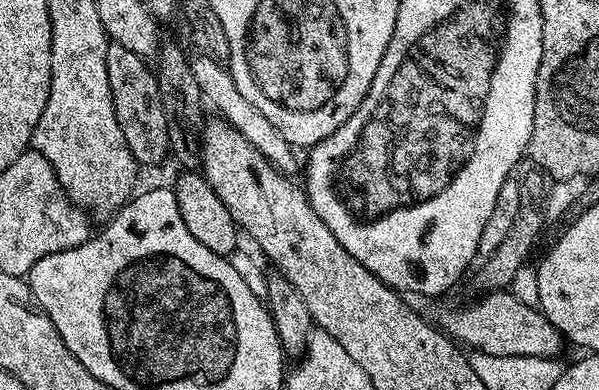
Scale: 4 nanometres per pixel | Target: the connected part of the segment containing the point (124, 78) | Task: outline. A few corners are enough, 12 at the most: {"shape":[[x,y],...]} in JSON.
{"shape":[[109,42],[114,113],[137,164],[170,155],[155,70]]}

